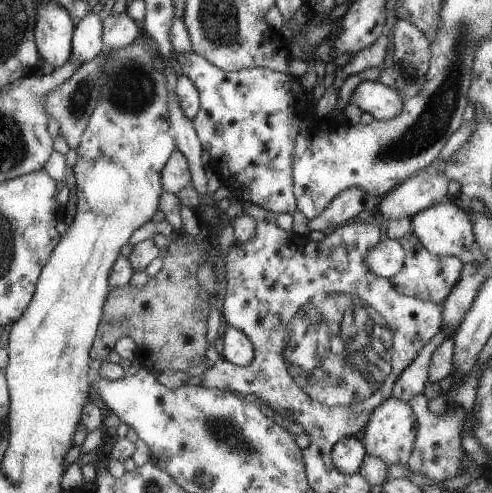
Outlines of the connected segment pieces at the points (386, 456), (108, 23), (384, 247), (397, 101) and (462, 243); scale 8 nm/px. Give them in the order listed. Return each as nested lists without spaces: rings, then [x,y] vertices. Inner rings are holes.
[[[388,397],[381,402],[370,415],[360,439],[365,444],[368,455],[380,459],[388,466],[391,464],[404,464],[408,466],[418,430],[418,421],[409,401]]]
[[[126,11],[106,16],[103,20],[102,42],[106,49],[123,49],[133,40],[142,36],[141,24],[137,23]]]
[[[384,238],[365,256],[365,267],[375,275],[391,279],[405,263],[405,250],[398,239]]]
[[[369,80],[357,85],[349,102],[357,104],[364,113],[372,114],[379,121],[387,121],[398,116],[405,105],[398,91]]]
[[[454,199],[442,200],[411,216],[411,232],[417,236],[422,246],[433,255],[454,255],[459,257],[466,250],[475,249],[472,221],[464,208],[456,205]]]

